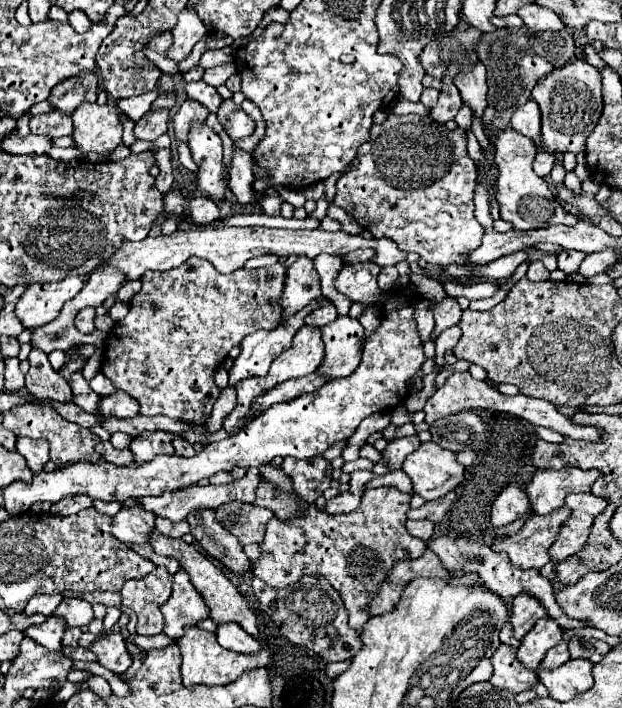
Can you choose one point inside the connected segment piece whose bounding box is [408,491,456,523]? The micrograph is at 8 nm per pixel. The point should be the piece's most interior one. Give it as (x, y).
(434, 510)

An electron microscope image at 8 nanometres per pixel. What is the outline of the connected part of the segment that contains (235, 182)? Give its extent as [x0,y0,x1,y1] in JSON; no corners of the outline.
[230,149,254,205]

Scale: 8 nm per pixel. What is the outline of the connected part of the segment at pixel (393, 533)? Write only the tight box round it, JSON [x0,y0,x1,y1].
[252,487,426,631]

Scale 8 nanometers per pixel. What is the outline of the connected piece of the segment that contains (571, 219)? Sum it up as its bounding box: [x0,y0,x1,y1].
[492,127,580,231]

